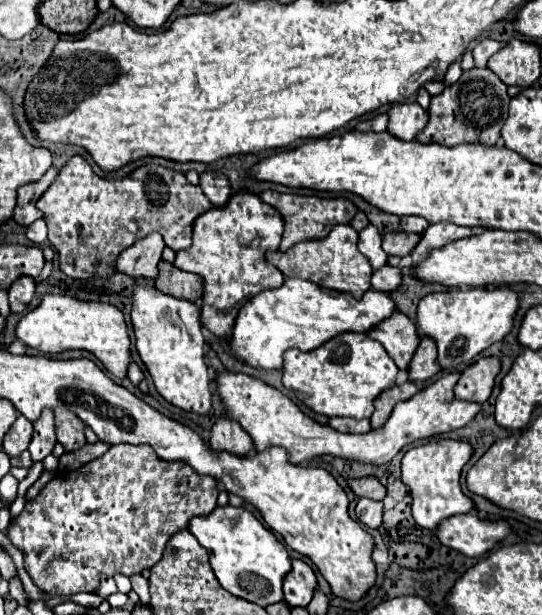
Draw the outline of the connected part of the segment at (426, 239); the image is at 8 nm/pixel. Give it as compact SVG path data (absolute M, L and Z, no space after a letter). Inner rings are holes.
M436 223L436 225L430 225L422 237L422 241L416 245L416 249L412 251L410 259L416 263L418 259L426 259L426 255L432 251L432 249L438 249L450 241L456 241L456 239L464 239L464 237L470 237L474 235L472 229L468 227L460 227L460 225L454 225L454 223Z

